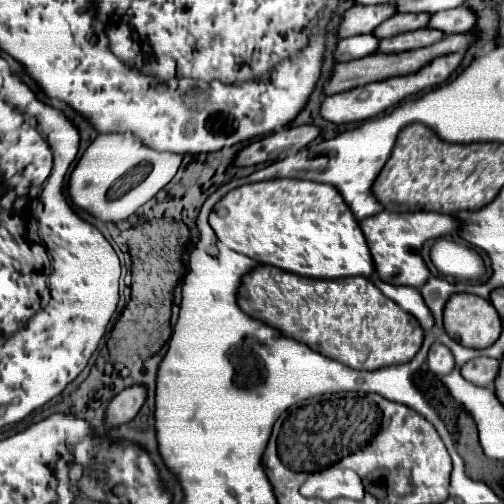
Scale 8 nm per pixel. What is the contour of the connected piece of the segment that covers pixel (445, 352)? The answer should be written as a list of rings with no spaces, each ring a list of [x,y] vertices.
[[[435,342],[429,350],[429,356],[427,356],[427,364],[429,364],[429,370],[437,376],[447,376],[449,372],[455,370],[455,358],[451,354],[451,350],[447,346],[443,346],[441,342]]]

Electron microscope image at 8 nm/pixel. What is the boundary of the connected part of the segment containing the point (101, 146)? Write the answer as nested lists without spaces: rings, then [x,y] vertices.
[[[97,136],[75,164],[69,176],[67,194],[77,208],[89,212],[97,220],[121,222],[165,188],[177,174],[179,164],[181,156],[149,150],[133,136]]]

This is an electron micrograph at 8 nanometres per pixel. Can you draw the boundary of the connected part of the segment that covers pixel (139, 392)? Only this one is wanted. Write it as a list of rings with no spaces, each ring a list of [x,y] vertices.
[[[135,384],[135,386],[125,388],[109,404],[109,408],[107,408],[107,424],[119,426],[123,422],[129,422],[139,412],[139,408],[145,404],[145,400],[147,400],[147,386]]]

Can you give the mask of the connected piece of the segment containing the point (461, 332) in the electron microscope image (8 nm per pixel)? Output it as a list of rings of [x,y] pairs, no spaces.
[[[455,294],[445,306],[447,334],[467,348],[489,348],[503,332],[493,304],[475,294]]]

